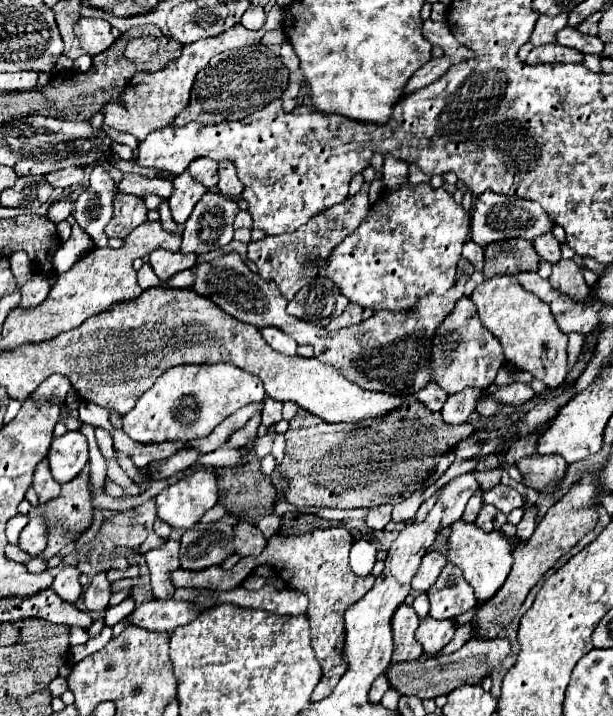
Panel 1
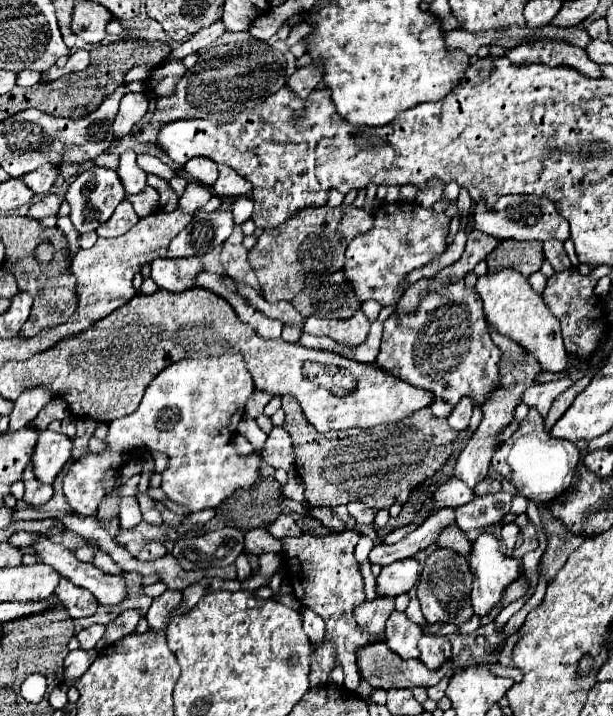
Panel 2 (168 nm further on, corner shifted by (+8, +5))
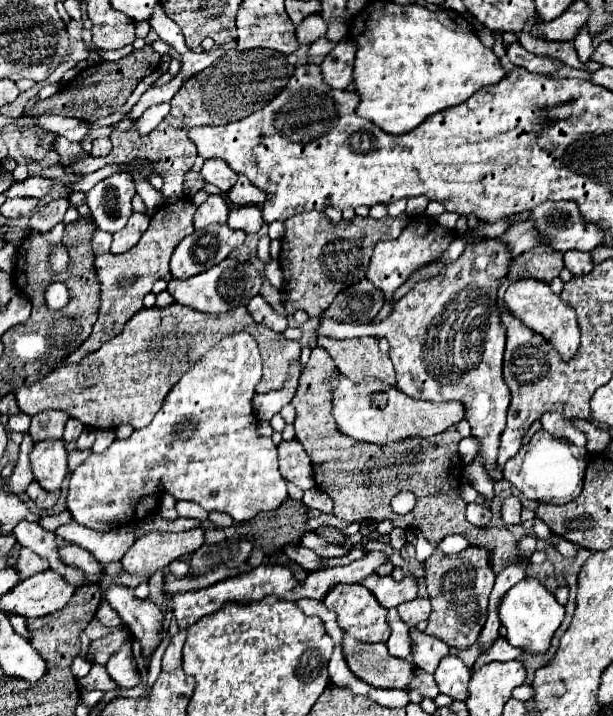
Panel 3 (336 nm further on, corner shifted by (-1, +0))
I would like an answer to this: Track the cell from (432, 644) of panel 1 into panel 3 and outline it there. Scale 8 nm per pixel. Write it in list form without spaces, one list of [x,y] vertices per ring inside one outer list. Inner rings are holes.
[[[448,654],[440,660],[440,666],[434,672],[434,680],[442,694],[452,696],[454,700],[466,700],[470,668],[454,654]]]

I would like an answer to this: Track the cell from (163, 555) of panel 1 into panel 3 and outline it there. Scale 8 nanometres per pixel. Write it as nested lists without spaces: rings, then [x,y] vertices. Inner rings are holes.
[[[178,628],[176,634],[172,634],[170,638],[170,644],[162,656],[162,668],[172,672],[176,668],[182,666],[182,646],[184,646],[184,640],[186,640],[186,628]]]

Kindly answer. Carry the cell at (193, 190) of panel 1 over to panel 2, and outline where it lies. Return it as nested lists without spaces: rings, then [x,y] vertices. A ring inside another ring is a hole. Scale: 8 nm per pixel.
[[[189,183],[183,197],[179,199],[179,209],[185,213],[195,213],[207,205],[211,199],[211,191],[205,185],[199,183]]]

